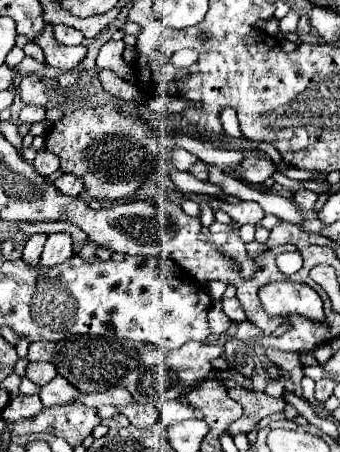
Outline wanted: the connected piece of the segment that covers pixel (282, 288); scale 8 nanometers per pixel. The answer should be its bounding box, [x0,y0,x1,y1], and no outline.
[260,282,324,320]

